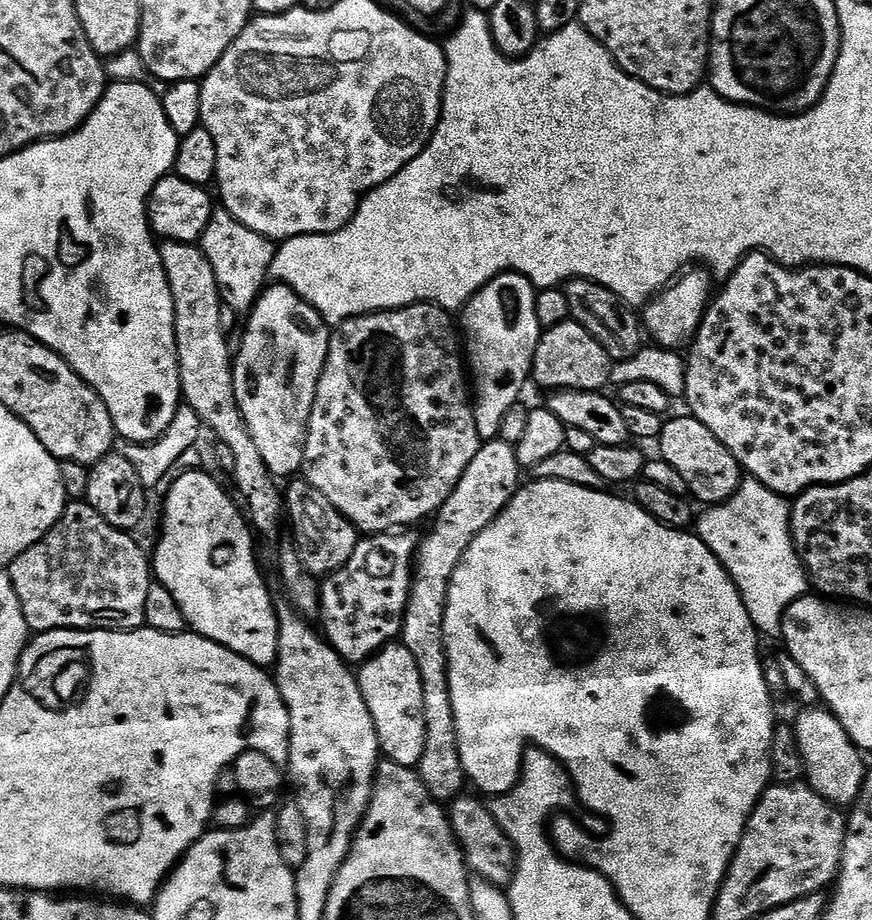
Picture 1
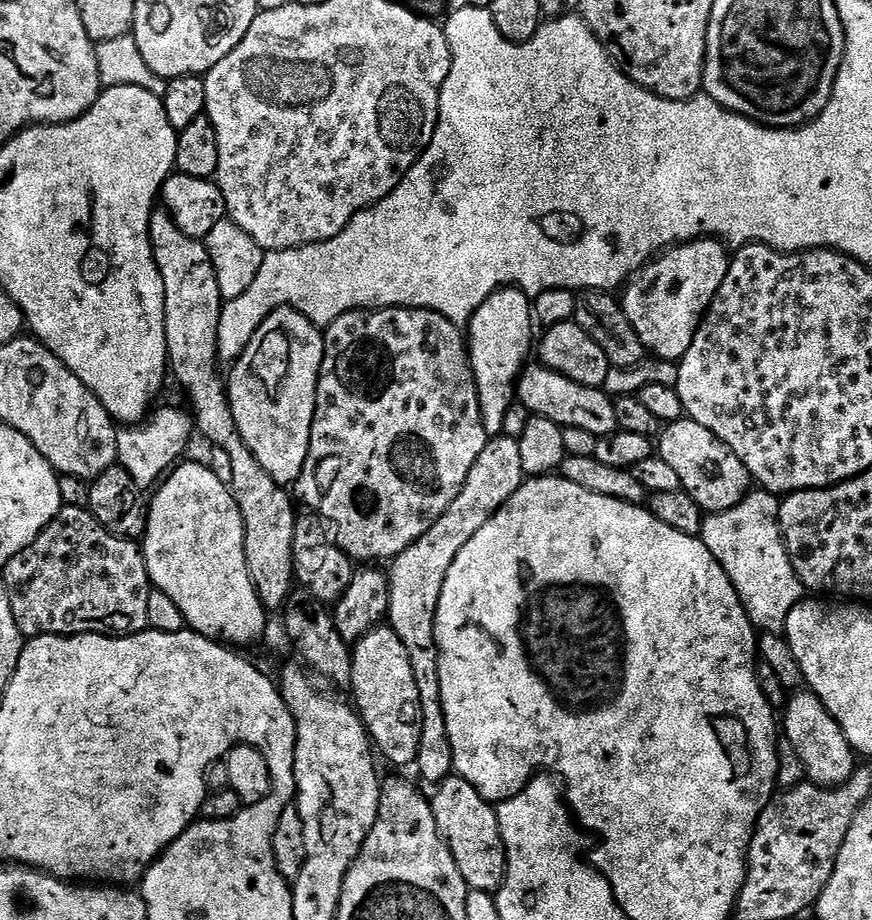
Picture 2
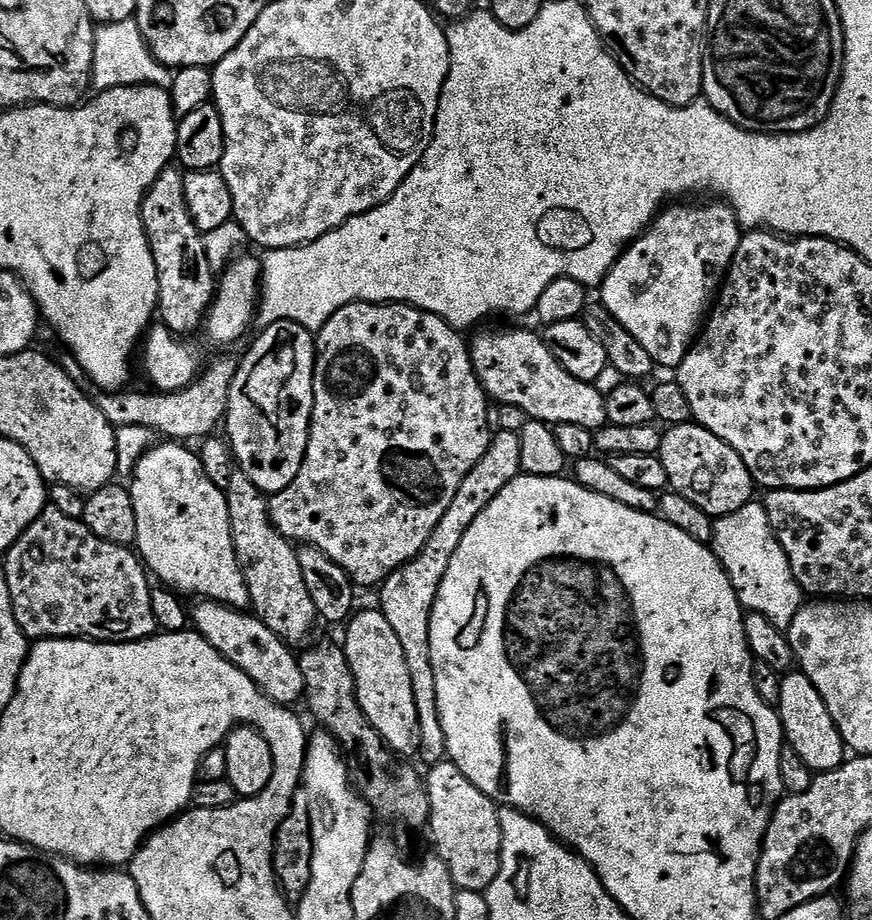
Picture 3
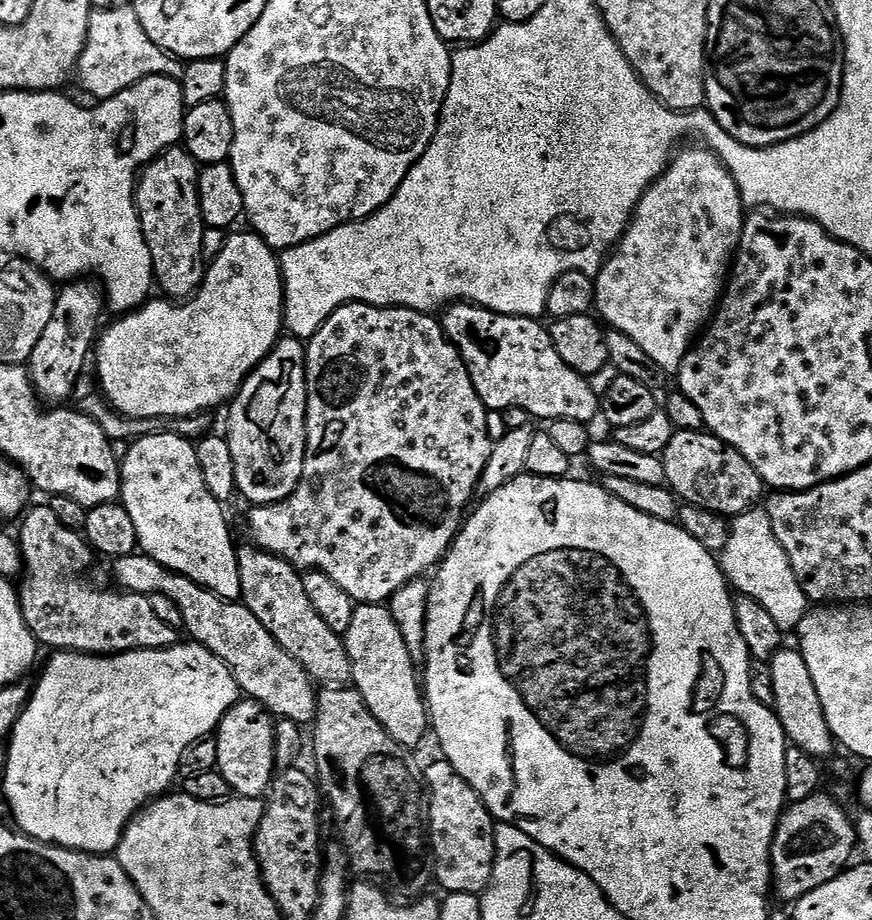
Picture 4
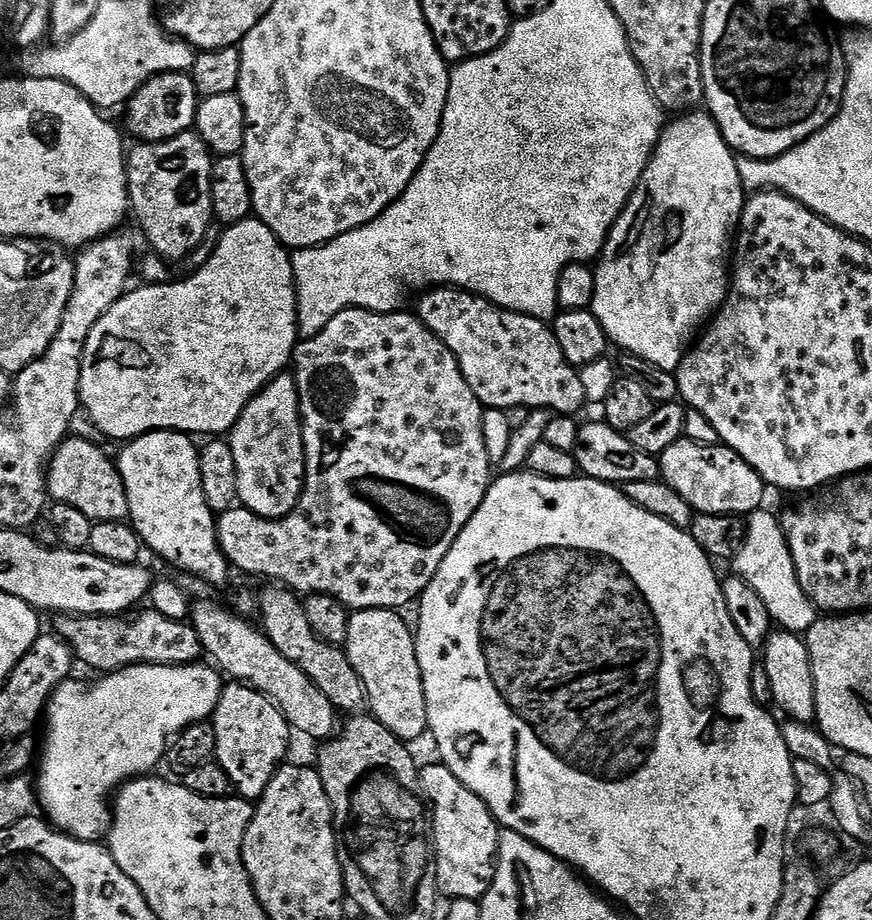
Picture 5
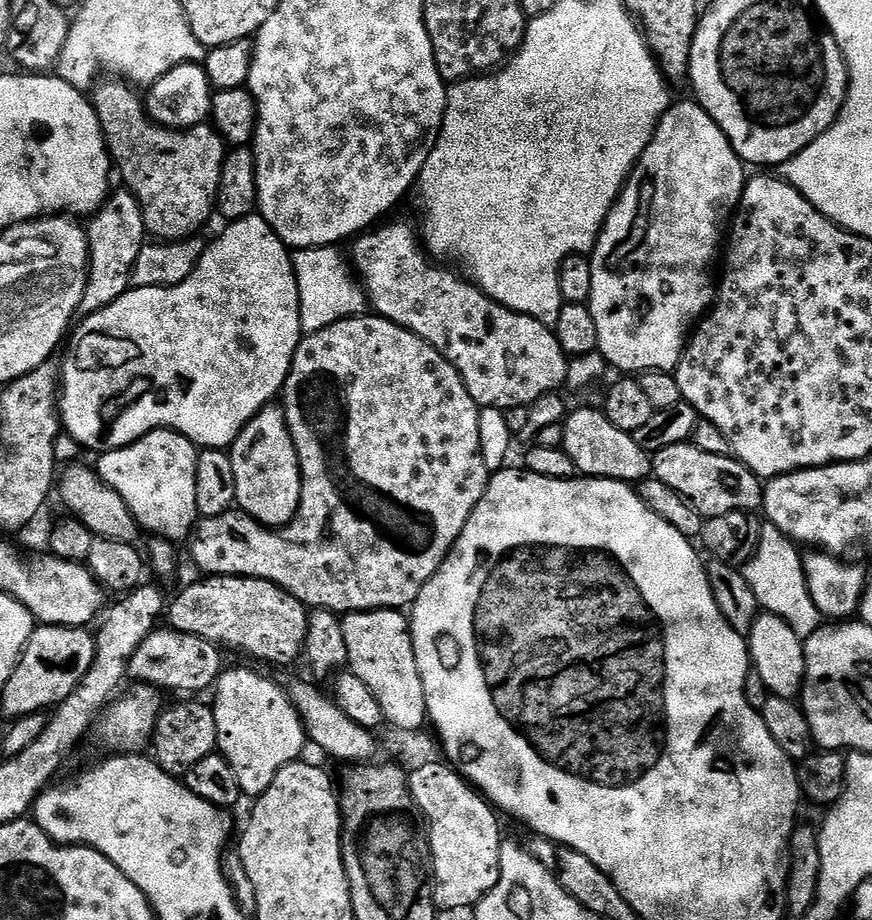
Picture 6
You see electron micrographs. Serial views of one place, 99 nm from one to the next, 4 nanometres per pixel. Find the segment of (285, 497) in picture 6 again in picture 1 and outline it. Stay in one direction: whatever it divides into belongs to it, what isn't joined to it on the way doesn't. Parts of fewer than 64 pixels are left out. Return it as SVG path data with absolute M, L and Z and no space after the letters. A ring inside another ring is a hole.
M269 283L256 300L250 315L247 317L248 329L244 332L244 341L240 344L240 352L235 353L232 365L234 378L234 394L238 398L238 406L242 410L242 418L250 430L250 438L262 453L262 462L277 478L292 478L304 467L304 447L308 437L308 423L314 406L314 398L318 390L318 382L328 357L328 338L330 325L287 283Z

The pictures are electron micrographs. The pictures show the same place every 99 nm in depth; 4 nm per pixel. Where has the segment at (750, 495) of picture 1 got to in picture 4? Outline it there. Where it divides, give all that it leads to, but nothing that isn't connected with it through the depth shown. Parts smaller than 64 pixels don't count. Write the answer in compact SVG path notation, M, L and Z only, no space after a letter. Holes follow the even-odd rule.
M763 507L751 508L731 521L730 538L726 538L718 563L724 571L724 579L739 595L759 602L786 634L797 631L799 623L808 613L810 601L802 586L798 586L798 578L794 578L794 570L782 542L774 538L774 526L770 526L770 518Z

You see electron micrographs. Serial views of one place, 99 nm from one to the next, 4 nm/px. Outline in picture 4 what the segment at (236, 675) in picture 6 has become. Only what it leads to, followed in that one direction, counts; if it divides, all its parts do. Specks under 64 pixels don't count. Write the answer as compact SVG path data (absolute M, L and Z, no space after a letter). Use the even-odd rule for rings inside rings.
M241 699L225 714L220 727L214 733L218 742L217 769L230 782L233 793L240 798L260 798L271 789L276 767L276 724L268 709L262 707L254 700Z

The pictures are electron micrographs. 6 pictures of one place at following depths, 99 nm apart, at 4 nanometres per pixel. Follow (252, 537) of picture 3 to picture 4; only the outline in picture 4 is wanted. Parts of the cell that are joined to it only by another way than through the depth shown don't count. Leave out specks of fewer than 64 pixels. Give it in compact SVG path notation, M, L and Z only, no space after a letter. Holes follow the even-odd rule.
M251 542L241 543L236 549L240 600L270 630L274 642L302 666L317 685L326 688L343 688L352 684L350 654L341 633L330 630L306 594L304 577L290 562L270 554Z

